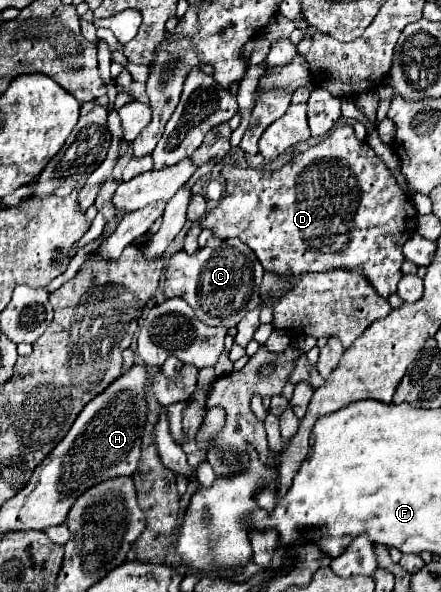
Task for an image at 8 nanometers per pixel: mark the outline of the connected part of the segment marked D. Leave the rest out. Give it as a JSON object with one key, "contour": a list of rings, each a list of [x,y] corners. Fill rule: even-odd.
{"contour":[[[352,125],[334,127],[318,145],[296,155],[278,171],[240,169],[224,163],[220,177],[226,181],[224,197],[218,207],[204,215],[200,225],[212,229],[218,239],[238,237],[256,253],[266,271],[300,275],[302,271],[352,267],[362,271],[382,297],[396,293],[396,283],[402,277],[402,245],[414,235],[418,213],[410,195],[396,185],[388,167],[374,155],[368,143],[354,137]]]}

